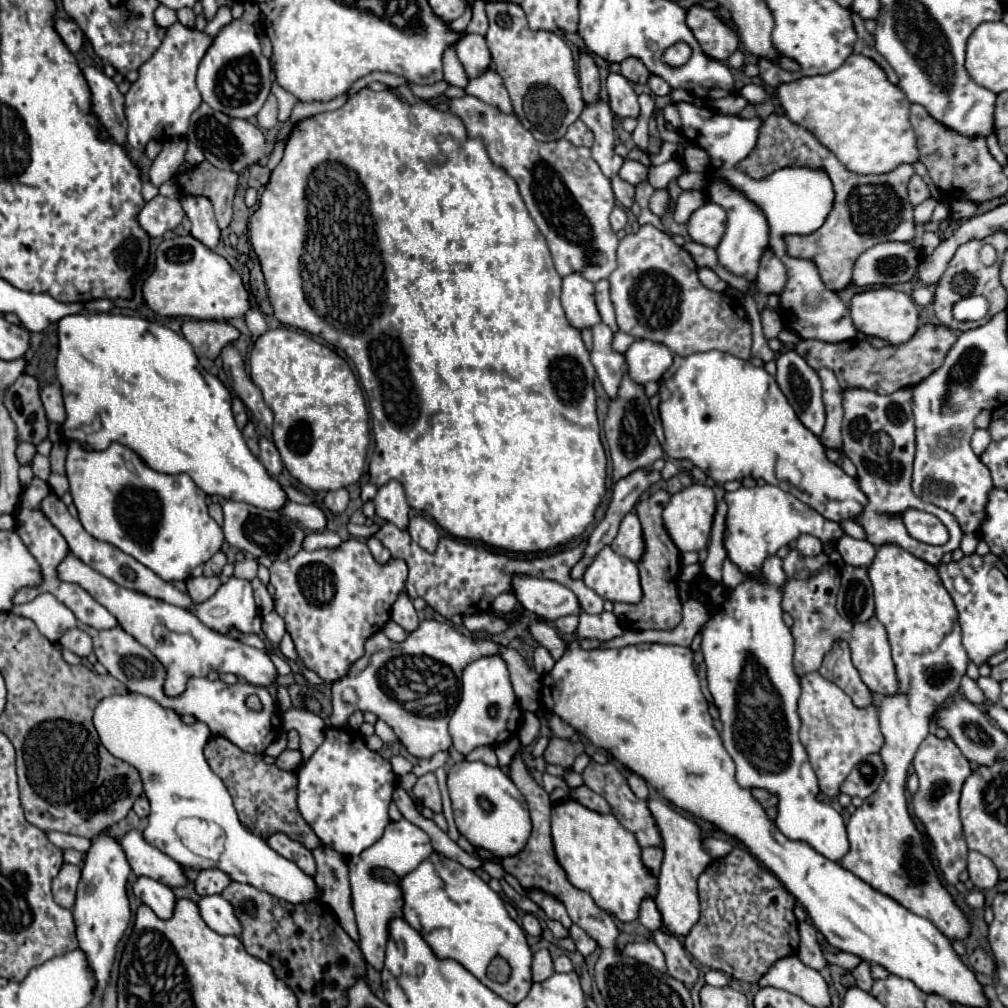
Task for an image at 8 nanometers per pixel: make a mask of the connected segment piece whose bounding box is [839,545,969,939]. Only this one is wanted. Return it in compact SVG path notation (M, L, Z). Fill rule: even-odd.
M881 545L877 549L875 561L869 567L869 579L873 583L873 595L875 595L875 617L887 629L899 687L897 687L895 695L885 695L877 703L877 717L879 717L879 725L881 725L881 735L885 739L885 743L879 751L879 755L885 763L885 775L883 775L879 789L873 795L869 795L863 801L863 805L851 815L851 819L847 823L851 849L839 863L841 863L841 867L849 869L857 877L861 877L865 883L869 883L871 887L875 887L877 891L881 891L881 893L893 897L897 903L905 905L915 915L929 919L945 937L965 939L969 933L967 919L959 911L959 907L953 903L953 899L945 891L945 887L941 885L941 881L931 865L931 859L929 859L929 853L925 847L925 839L917 831L917 827L907 811L907 799L905 799L907 767L911 765L913 755L915 755L917 747L921 745L921 741L929 735L929 725L931 725L935 711L949 697L953 697L959 691L961 677L967 671L969 657L961 645L961 627L957 621L957 609L955 609L951 595L943 587L943 583L937 575L937 569L933 565L913 557L911 553L905 553L905 549L901 549L897 545Z

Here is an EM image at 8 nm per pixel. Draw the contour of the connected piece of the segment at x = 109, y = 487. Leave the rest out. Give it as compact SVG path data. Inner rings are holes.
M77 441L67 443L67 479L71 485L73 503L79 511L79 521L85 531L101 541L109 541L111 545L119 547L121 551L129 553L153 573L157 573L163 581L185 581L191 577L191 571L197 565L203 565L211 559L223 543L223 531L213 521L207 511L207 495L193 483L187 473L173 475L173 489L171 489L171 475L157 473L147 465L141 465L139 459L131 459L135 455L129 447L121 443L111 443L105 451L87 451Z

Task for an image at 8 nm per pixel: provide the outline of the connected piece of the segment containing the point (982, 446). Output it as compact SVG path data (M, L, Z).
M977 429L975 433L973 433L973 439L971 439L971 447L973 447L973 451L977 453L977 455L981 455L985 449L987 449L987 445L991 443L991 437L989 437L989 429Z

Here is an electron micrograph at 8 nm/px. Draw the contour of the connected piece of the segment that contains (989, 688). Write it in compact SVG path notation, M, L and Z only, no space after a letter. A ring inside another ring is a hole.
M979 677L979 687L983 689L985 697L989 701L997 701L999 699L999 683L991 677Z

